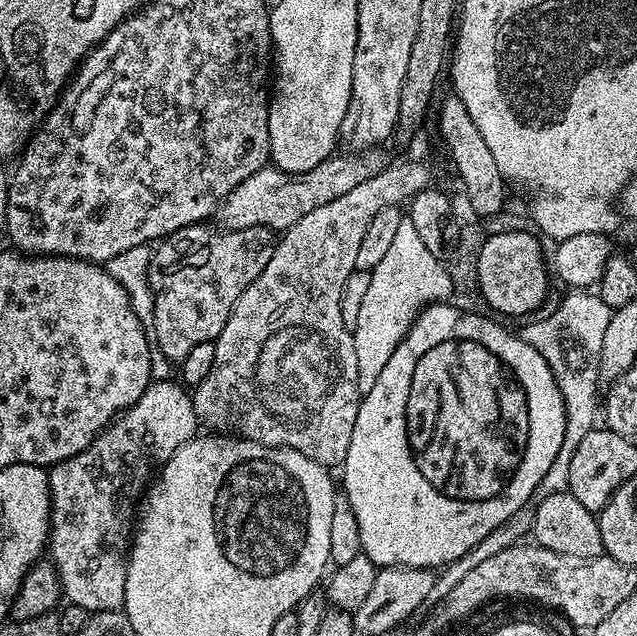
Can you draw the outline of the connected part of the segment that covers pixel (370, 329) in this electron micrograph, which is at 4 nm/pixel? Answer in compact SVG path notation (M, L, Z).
M403 217L394 235L392 246L388 248L388 254L381 259L380 265L376 265L370 272L368 293L364 301L360 301L360 317L356 317L356 325L352 328L356 345L358 387L363 393L372 389L372 385L376 385L376 377L380 377L384 365L388 365L388 357L392 357L396 345L400 345L400 341L406 336L418 312L424 307L429 307L431 303L449 300L450 293L452 294L454 290L447 264L439 256L432 254L428 250L428 245L424 245L424 241L420 241L420 233L416 233L416 225L412 225L410 218Z

